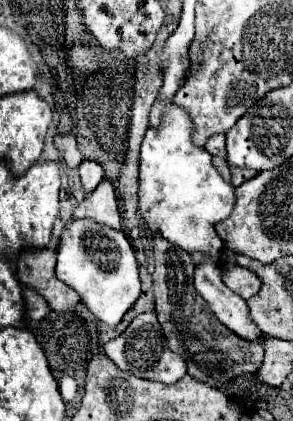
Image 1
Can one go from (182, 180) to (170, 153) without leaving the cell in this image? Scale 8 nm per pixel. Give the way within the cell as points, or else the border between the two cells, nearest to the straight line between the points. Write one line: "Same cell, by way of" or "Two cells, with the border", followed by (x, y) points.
Same cell, by way of (175, 167)

